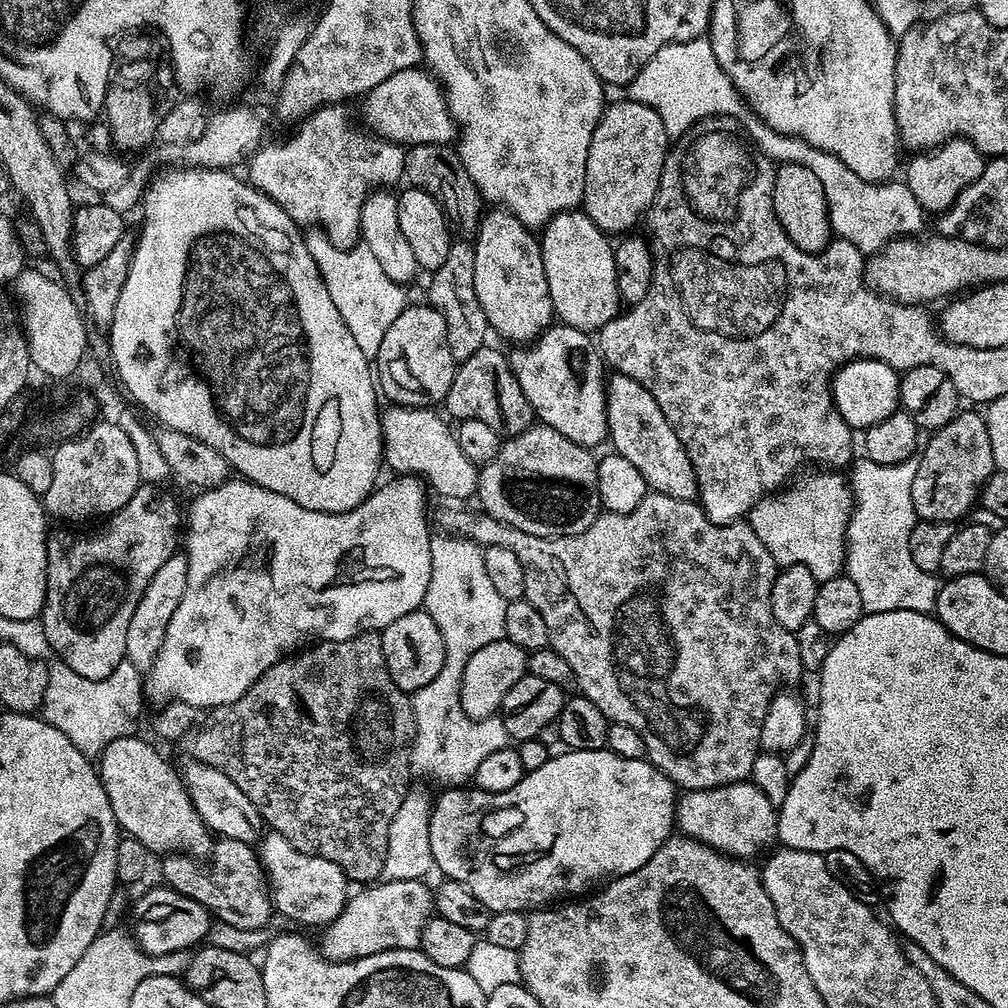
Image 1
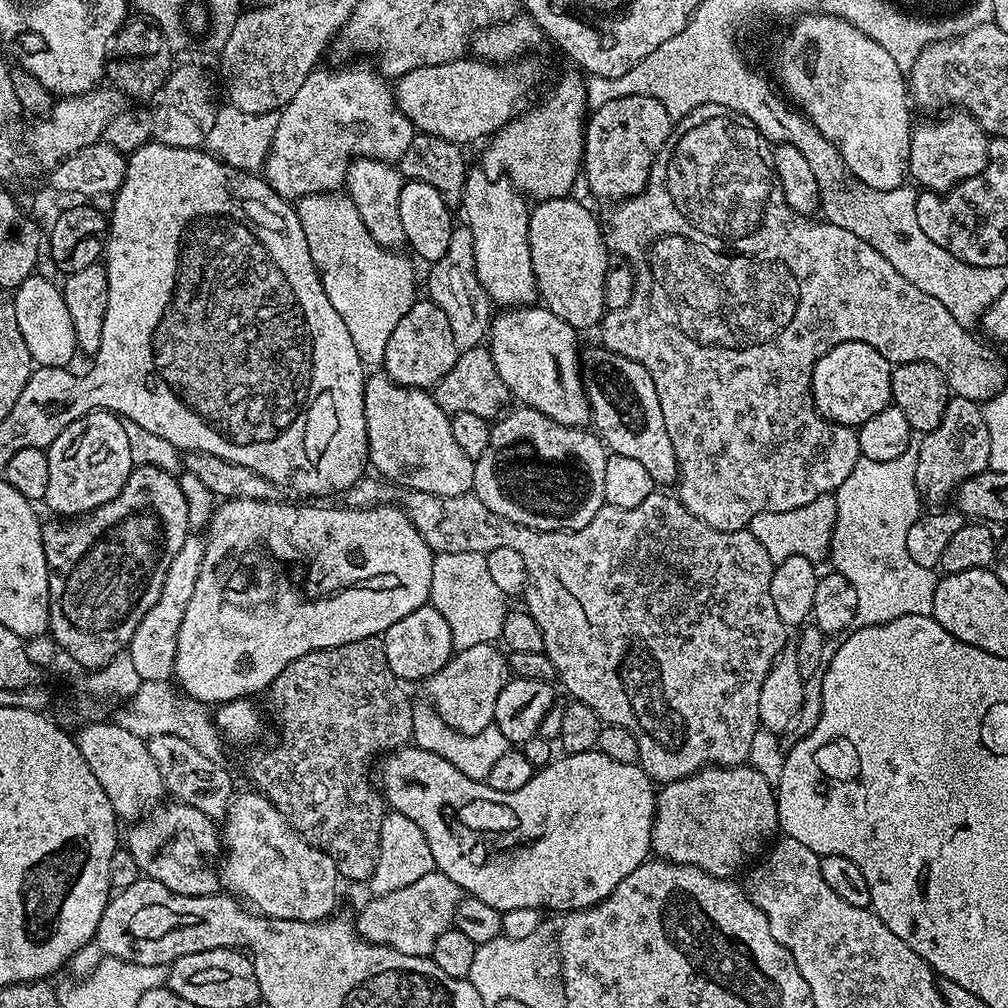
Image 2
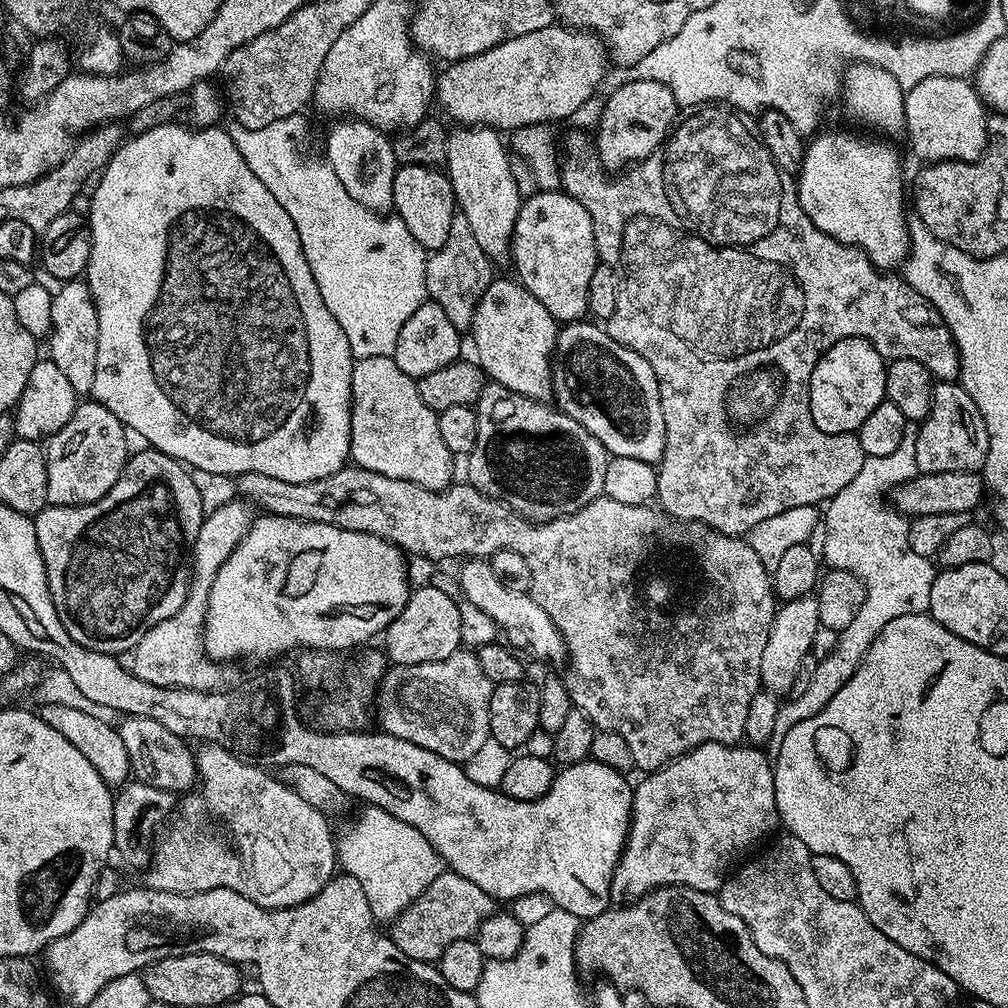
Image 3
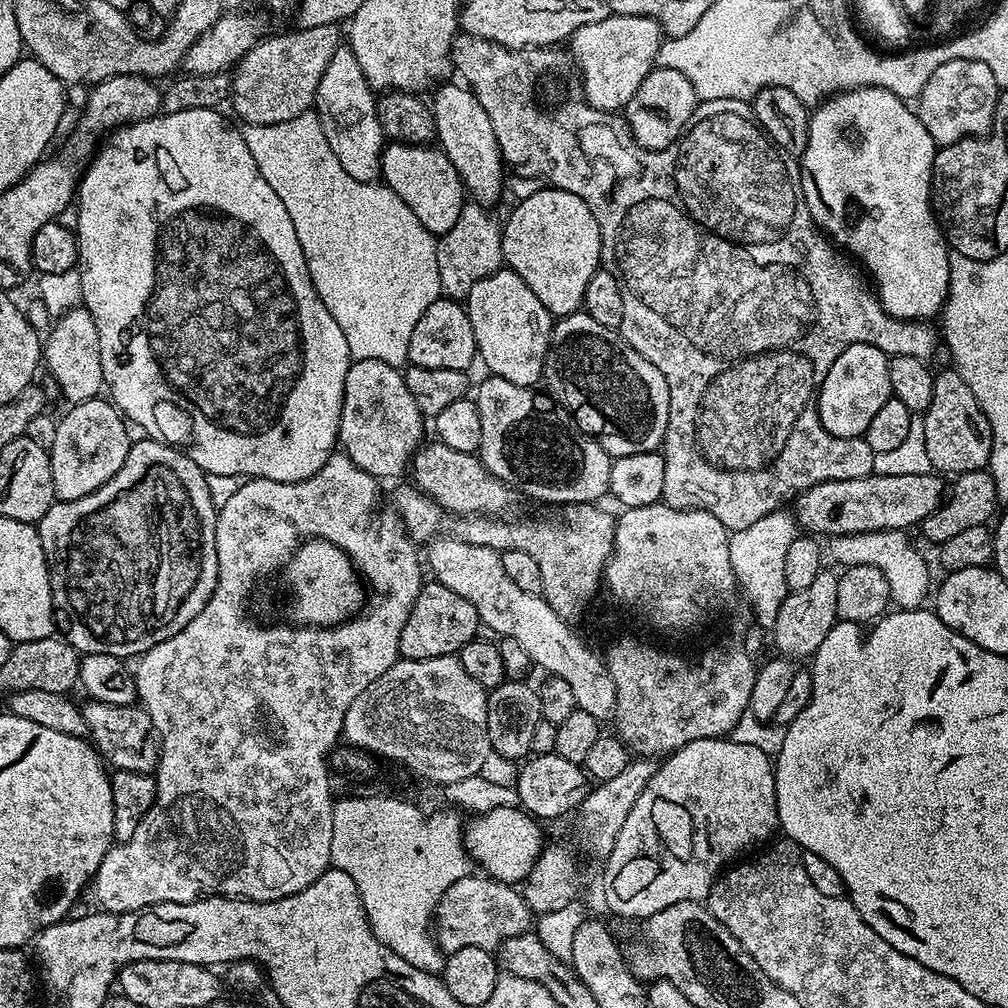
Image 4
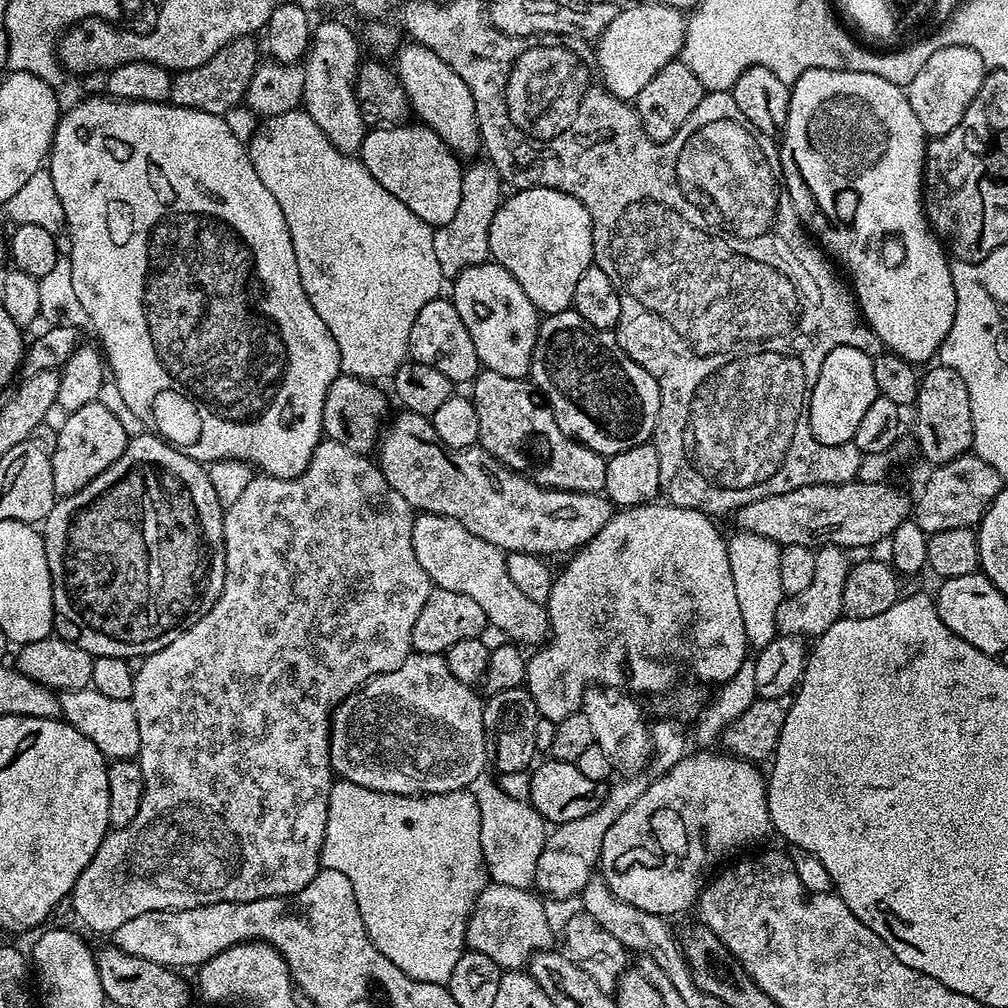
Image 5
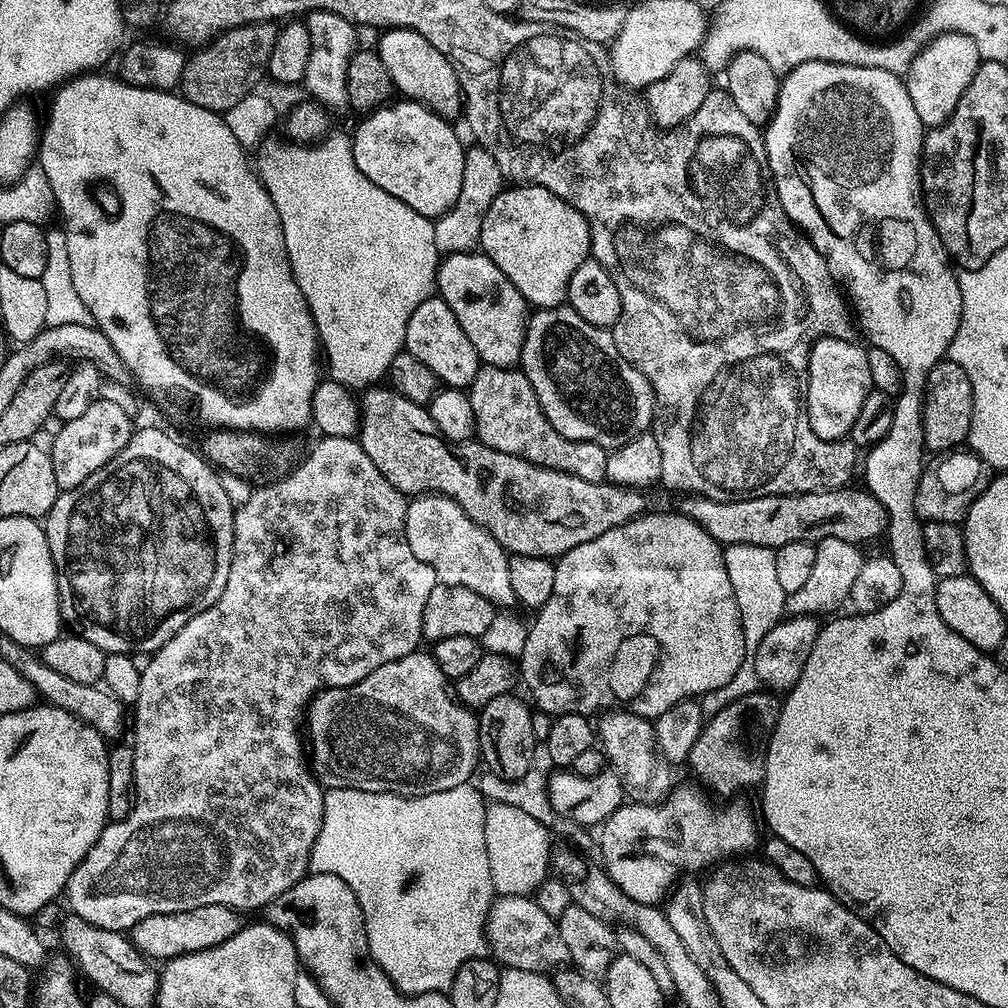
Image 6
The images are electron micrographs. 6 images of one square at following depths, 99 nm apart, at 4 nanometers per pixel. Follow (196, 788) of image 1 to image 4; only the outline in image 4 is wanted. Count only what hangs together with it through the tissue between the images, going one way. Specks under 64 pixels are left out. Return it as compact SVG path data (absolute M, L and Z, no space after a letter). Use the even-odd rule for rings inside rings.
M92 700L88 705L83 705L82 711L87 735L98 747L101 757L109 765L113 764L113 769L155 773L156 765L160 762L160 750L153 732L152 719L143 707L136 704L114 706L105 704L103 700Z

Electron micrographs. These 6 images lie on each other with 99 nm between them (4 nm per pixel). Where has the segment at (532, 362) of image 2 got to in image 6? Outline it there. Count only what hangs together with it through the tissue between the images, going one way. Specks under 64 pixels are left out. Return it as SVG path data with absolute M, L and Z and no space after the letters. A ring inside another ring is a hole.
M483 251L453 252L441 259L436 269L436 287L440 299L454 310L458 326L466 330L481 365L516 368L520 363L524 335L528 329L530 305L519 290L494 266Z

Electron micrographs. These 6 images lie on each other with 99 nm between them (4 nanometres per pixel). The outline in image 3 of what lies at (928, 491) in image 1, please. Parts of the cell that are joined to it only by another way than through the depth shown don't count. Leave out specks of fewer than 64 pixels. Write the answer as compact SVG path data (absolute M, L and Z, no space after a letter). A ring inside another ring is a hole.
M963 389L954 396L955 422L940 422L937 415L919 421L920 433L916 439L916 470L920 474L946 474L947 472L980 472L988 453L986 422L974 406L974 398Z

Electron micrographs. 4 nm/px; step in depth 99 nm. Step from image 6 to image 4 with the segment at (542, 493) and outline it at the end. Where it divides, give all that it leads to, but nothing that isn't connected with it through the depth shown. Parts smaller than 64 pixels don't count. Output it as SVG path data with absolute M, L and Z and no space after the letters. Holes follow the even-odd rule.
M441 442L421 447L410 464L415 487L426 493L447 513L468 512L464 514L496 514L499 508L508 504L510 489L501 480L493 480L479 455L470 452L450 450Z

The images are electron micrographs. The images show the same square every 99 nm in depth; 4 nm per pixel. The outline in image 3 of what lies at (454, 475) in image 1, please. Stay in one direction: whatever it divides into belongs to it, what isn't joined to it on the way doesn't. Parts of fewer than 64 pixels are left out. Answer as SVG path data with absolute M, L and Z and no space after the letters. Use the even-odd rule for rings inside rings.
M375 355L353 363L351 372L351 461L359 468L373 470L386 478L414 482L415 485L442 492L453 483L455 455L446 446L438 427L438 414L422 401L417 381L398 366L395 357Z

